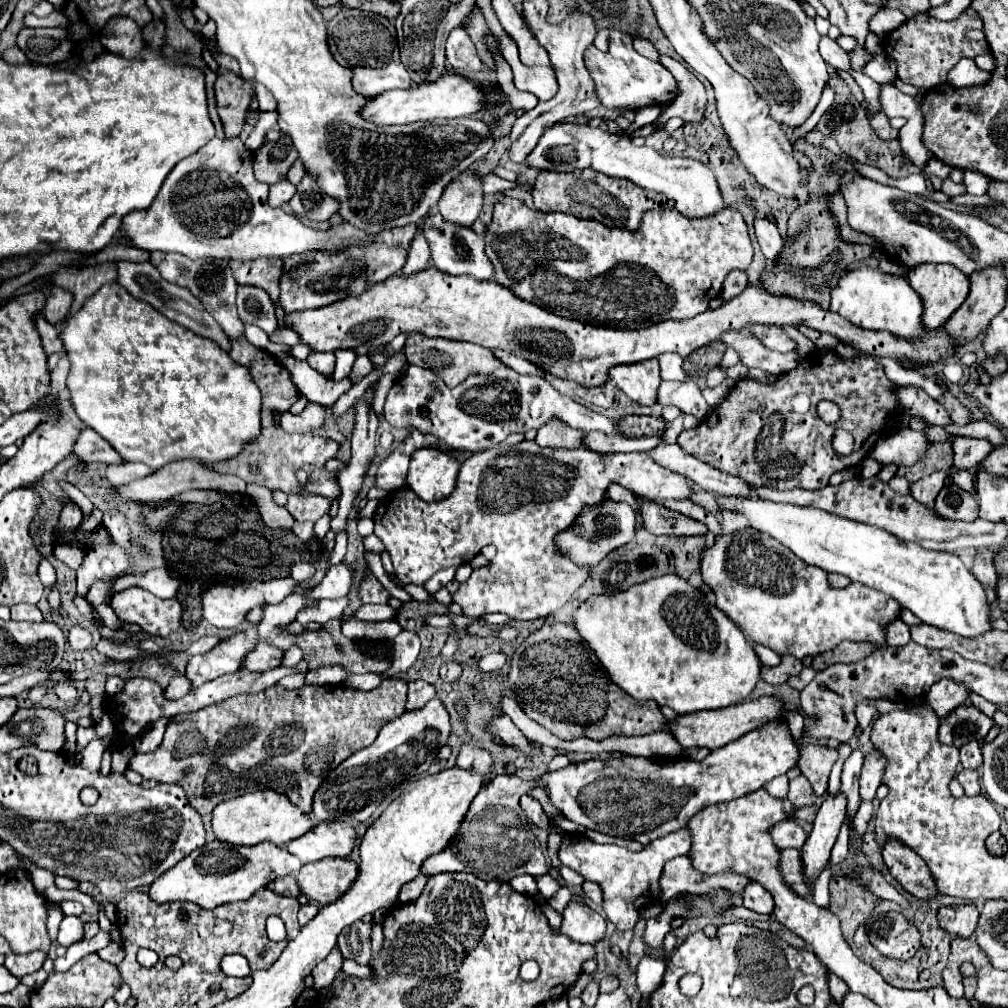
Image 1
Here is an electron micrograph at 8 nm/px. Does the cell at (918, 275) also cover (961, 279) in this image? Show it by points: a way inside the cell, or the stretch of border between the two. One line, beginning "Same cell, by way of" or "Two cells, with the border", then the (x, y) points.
Same cell, by way of (940, 280)

